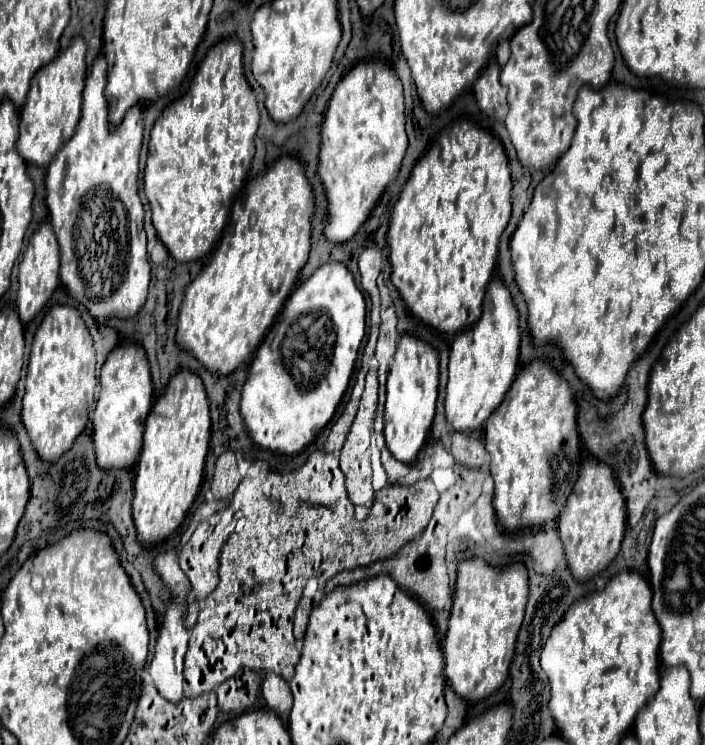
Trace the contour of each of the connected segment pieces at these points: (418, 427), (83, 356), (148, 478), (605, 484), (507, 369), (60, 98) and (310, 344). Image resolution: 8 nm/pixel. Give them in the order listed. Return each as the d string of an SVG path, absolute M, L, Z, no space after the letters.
M402 336L388 372L388 398L384 412L386 446L400 462L410 464L412 460L416 460L416 456L430 438L438 398L438 378L438 352L430 344L414 336Z
M54 306L42 320L28 364L26 394L22 402L22 422L44 462L56 462L74 444L88 424L88 410L94 402L96 358L92 336L72 306Z
M180 370L172 376L166 392L154 402L146 418L144 444L134 468L132 516L138 542L146 546L158 544L182 524L202 484L208 442L210 414L204 384L190 370Z
M590 458L588 462L582 464L578 482L574 484L568 504L558 520L558 532L564 544L566 562L576 580L586 582L594 574L602 572L612 564L612 560L620 550L624 530L626 530L626 508L622 492L614 480L612 468Z
M496 276L484 298L482 318L468 330L456 334L450 350L450 378L446 388L446 420L456 432L474 432L484 426L488 416L504 400L504 392L512 386L518 372L520 326L518 310L510 298L508 288Z
M74 38L68 50L60 52L48 66L44 66L32 80L28 100L20 110L20 138L16 148L20 156L40 168L48 168L56 152L72 138L80 120L82 90L86 84L86 42Z
M328 262L320 266L306 282L302 282L284 310L272 324L270 332L262 340L256 358L248 370L246 384L242 388L242 418L248 436L262 448L272 450L280 456L300 454L322 428L332 420L354 370L354 362L366 332L366 300L354 282L352 272L342 262Z

